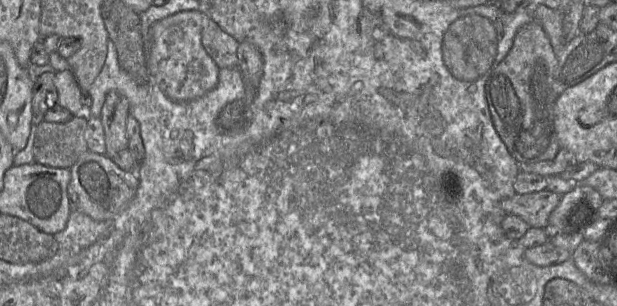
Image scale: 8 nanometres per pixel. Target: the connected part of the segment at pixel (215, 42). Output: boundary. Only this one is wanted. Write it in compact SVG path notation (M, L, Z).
M206 16L202 28L202 45L219 68L238 67L238 41Z

